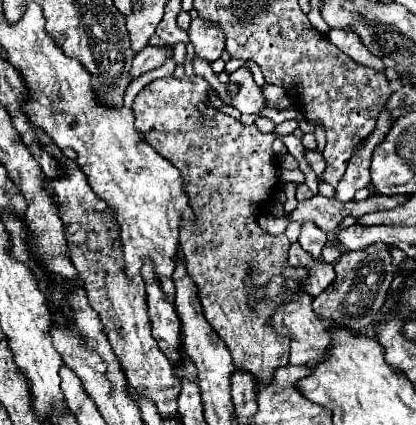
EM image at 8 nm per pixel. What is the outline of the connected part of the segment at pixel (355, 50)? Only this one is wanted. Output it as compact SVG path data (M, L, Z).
M330 30L328 34L330 42L334 46L338 46L346 56L350 56L354 62L362 64L362 66L368 66L368 68L374 68L374 70L382 71L389 81L399 80L400 74L391 68L385 68L384 63L380 58L376 58L374 54L370 54L366 50L366 46L358 40L356 34L350 34L350 32L342 32L342 30Z

